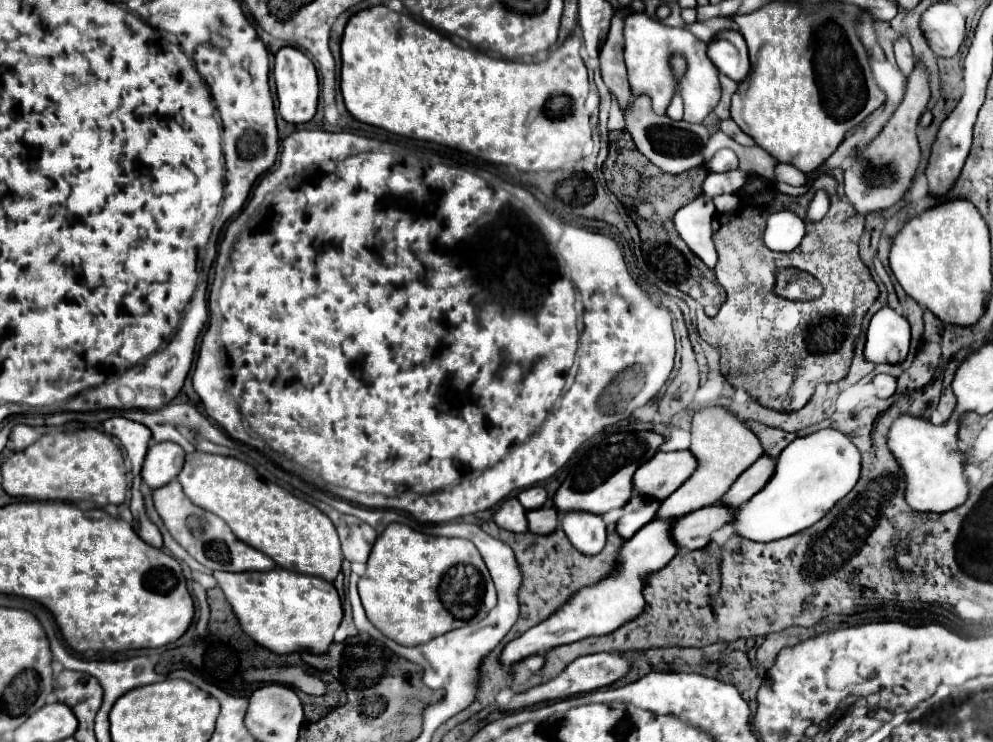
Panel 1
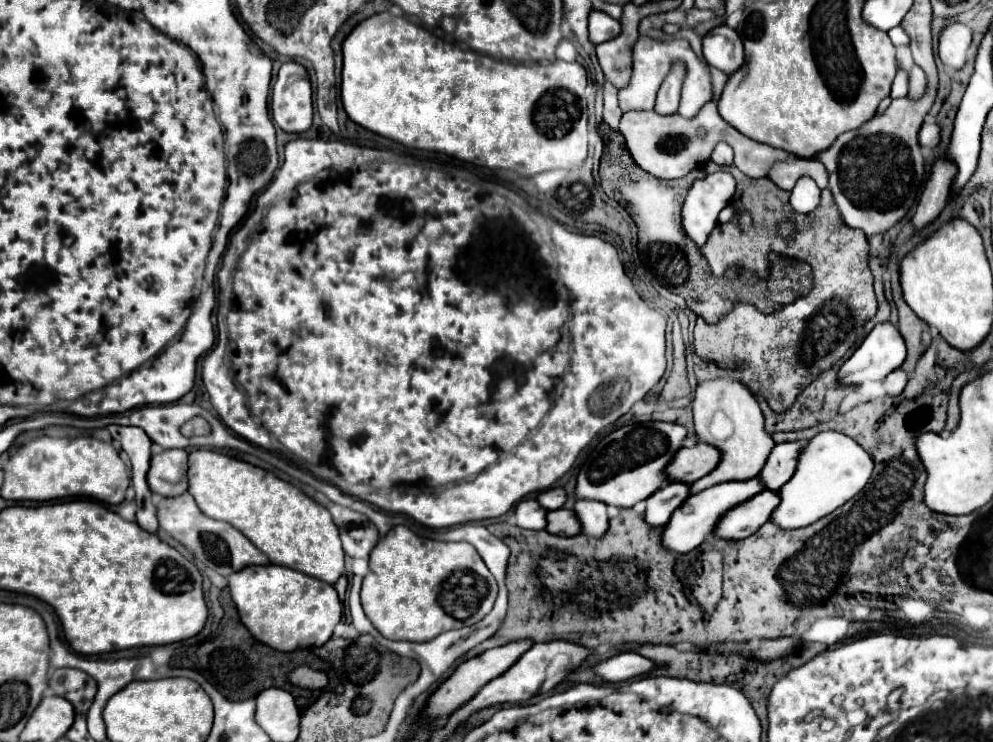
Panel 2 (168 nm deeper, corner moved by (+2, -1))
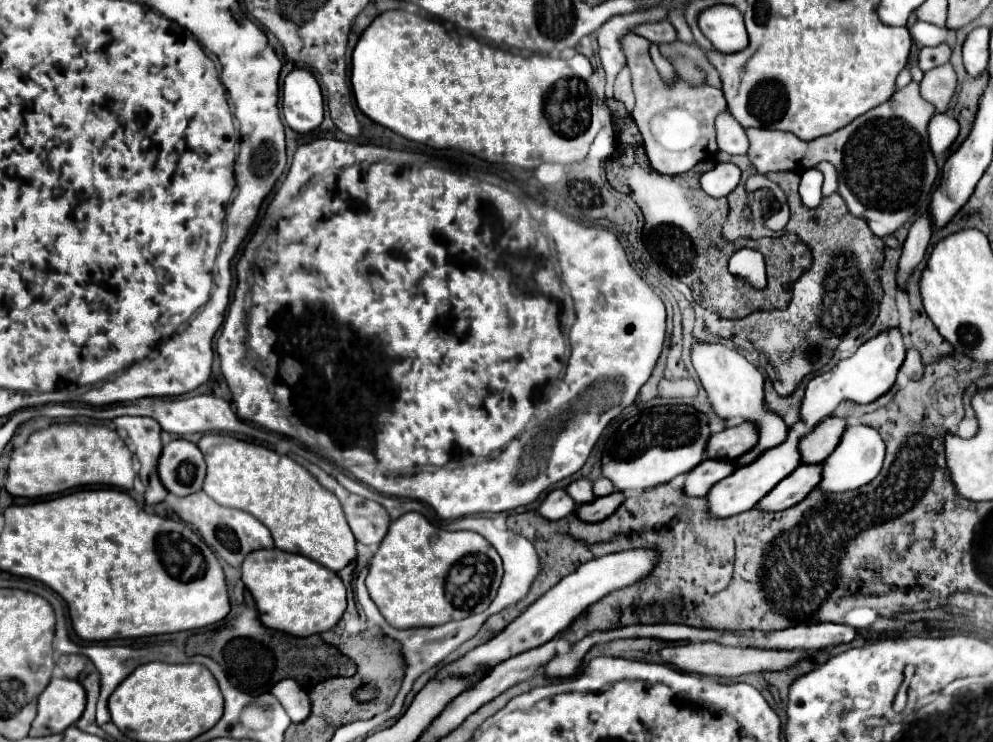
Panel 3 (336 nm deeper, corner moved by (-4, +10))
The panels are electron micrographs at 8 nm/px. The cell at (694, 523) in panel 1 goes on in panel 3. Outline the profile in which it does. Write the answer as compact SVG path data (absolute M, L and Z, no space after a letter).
M819 464L799 466L795 472L791 472L791 476L781 480L767 496L763 496L763 500L759 500L755 508L759 508L761 512L779 512L791 508L799 504L799 500L803 500L817 482Z

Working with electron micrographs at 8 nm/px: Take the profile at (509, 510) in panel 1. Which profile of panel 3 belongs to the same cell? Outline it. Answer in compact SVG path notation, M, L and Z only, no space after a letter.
M551 490L543 502L539 504L537 512L547 518L547 520L561 520L565 516L569 516L575 510L575 502L567 496L565 490Z

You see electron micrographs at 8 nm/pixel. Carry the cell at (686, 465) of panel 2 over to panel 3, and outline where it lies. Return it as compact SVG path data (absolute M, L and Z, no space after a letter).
M741 424L725 428L723 432L711 434L705 446L705 456L709 460L735 460L743 452L755 446L757 432L755 424Z

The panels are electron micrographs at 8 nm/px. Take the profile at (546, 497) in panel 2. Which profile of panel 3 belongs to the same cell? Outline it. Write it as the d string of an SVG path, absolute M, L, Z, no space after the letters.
M581 478L577 482L571 482L567 488L567 494L577 502L577 504L585 504L585 502L591 502L595 496L591 492L591 482L587 478Z

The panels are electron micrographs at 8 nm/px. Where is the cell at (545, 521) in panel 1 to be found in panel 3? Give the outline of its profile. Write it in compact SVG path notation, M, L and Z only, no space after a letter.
M613 492L611 496L603 496L603 498L595 498L593 502L585 502L579 504L575 508L575 516L583 522L601 522L605 520L611 512L615 512L615 508L623 502L623 494L621 492Z

